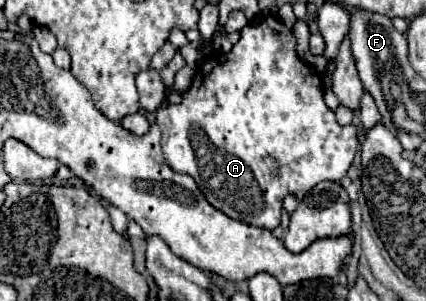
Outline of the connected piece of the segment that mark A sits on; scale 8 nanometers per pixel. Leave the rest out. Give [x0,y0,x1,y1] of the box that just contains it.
[157,16,357,230]

